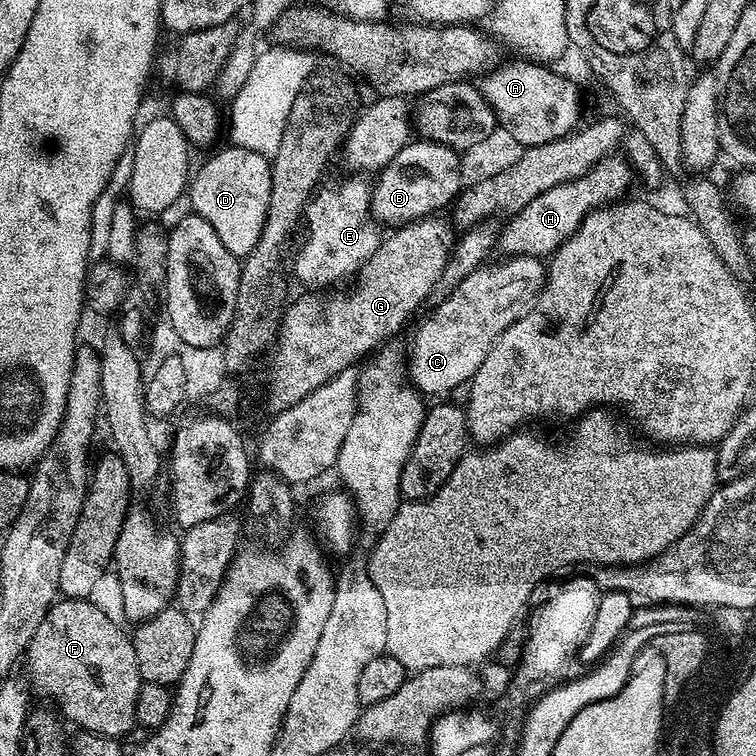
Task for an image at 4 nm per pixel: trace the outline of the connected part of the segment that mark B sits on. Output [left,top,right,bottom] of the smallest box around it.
[372,138,462,226]

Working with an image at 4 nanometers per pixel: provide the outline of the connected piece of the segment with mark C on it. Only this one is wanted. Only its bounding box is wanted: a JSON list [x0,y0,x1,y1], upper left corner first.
[406,256,545,398]

